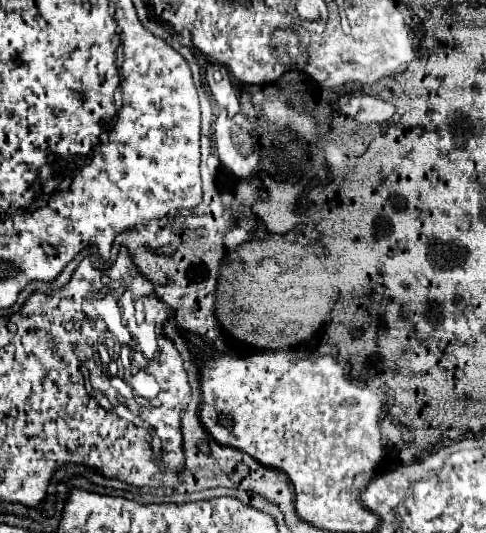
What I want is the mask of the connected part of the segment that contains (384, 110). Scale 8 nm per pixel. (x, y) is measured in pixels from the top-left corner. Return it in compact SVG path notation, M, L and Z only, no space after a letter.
M360 91L350 93L350 95L342 95L340 101L338 101L338 105L340 105L340 111L342 111L346 117L350 117L350 119L354 119L354 121L358 121L358 123L364 123L364 125L384 123L384 121L388 121L388 119L394 115L394 111L396 111L394 105L382 101L380 97L364 95L364 93L360 93Z

